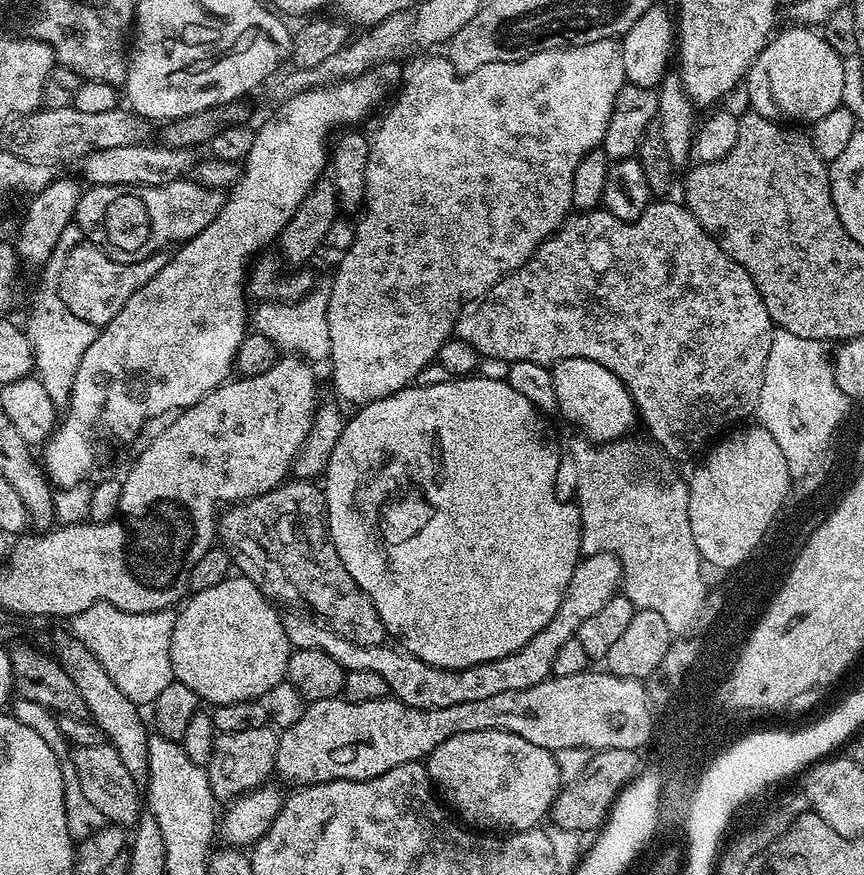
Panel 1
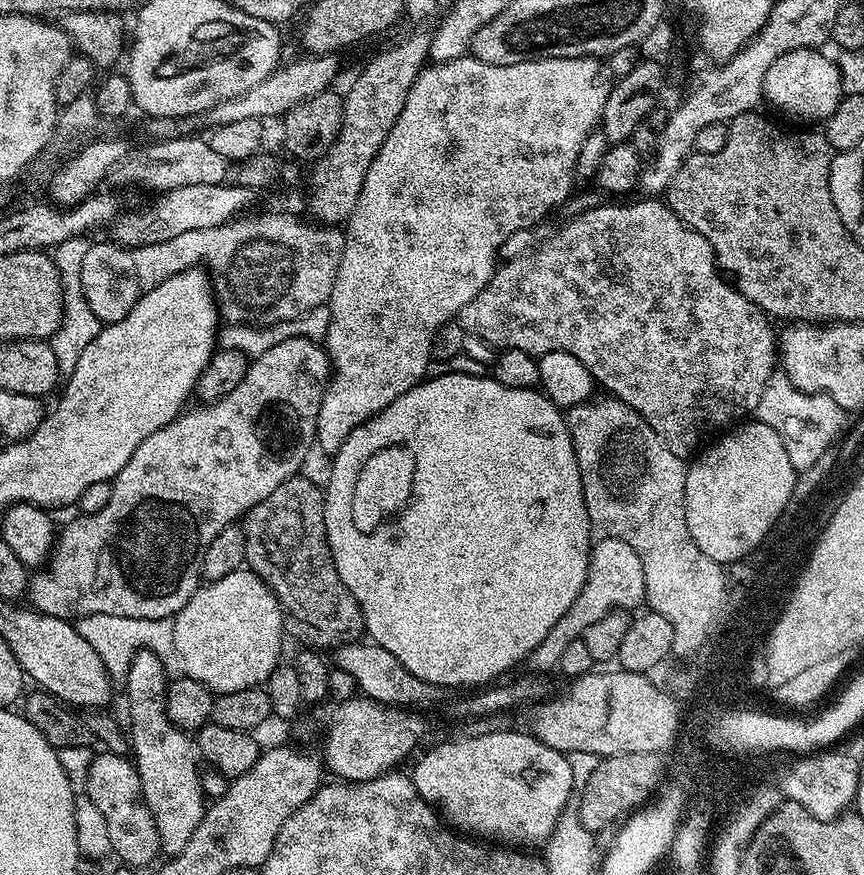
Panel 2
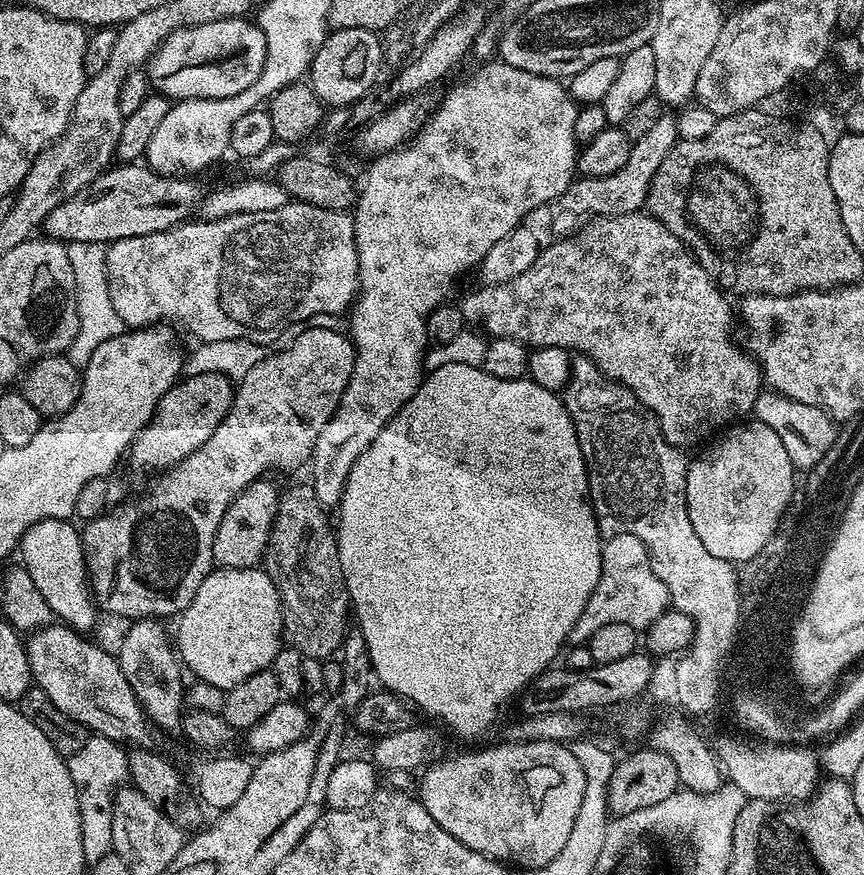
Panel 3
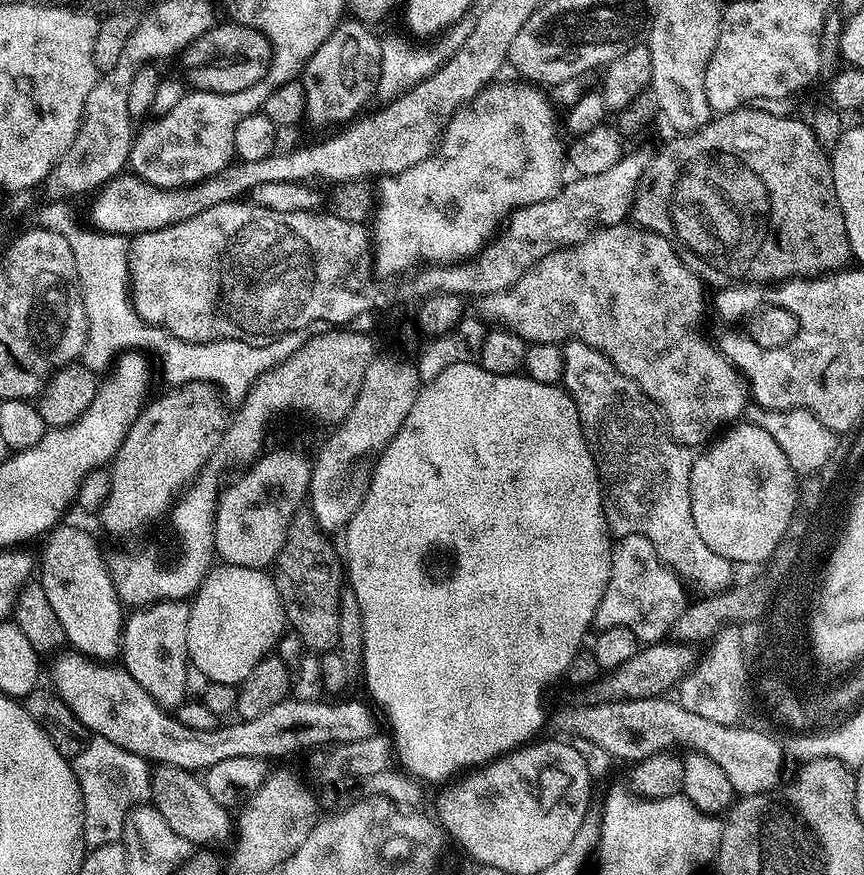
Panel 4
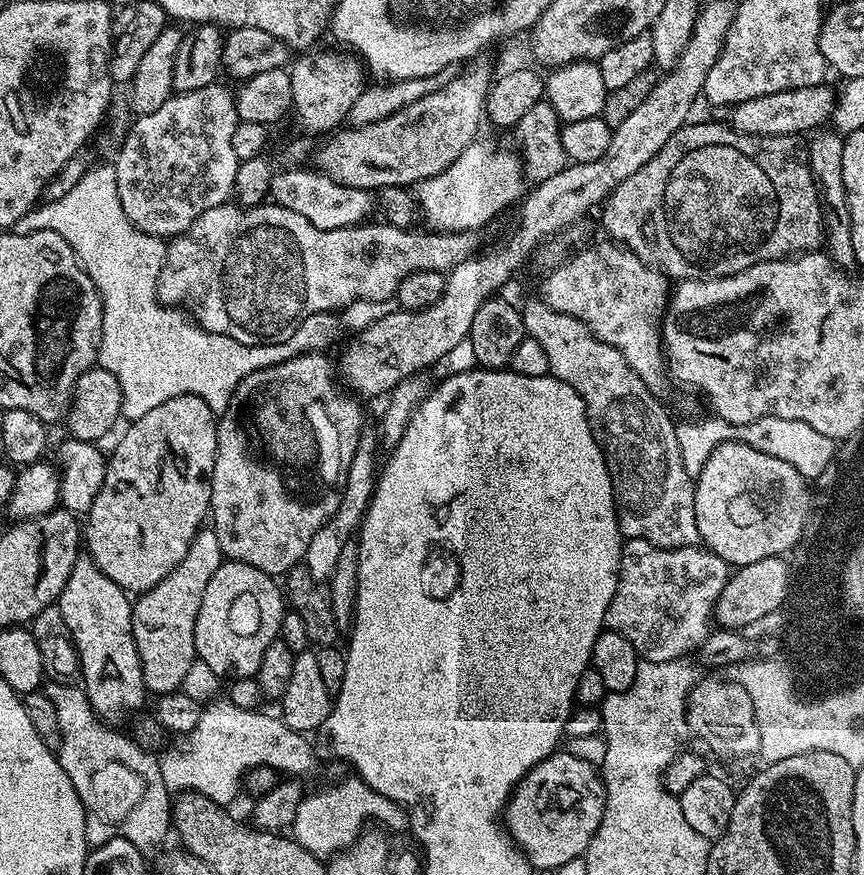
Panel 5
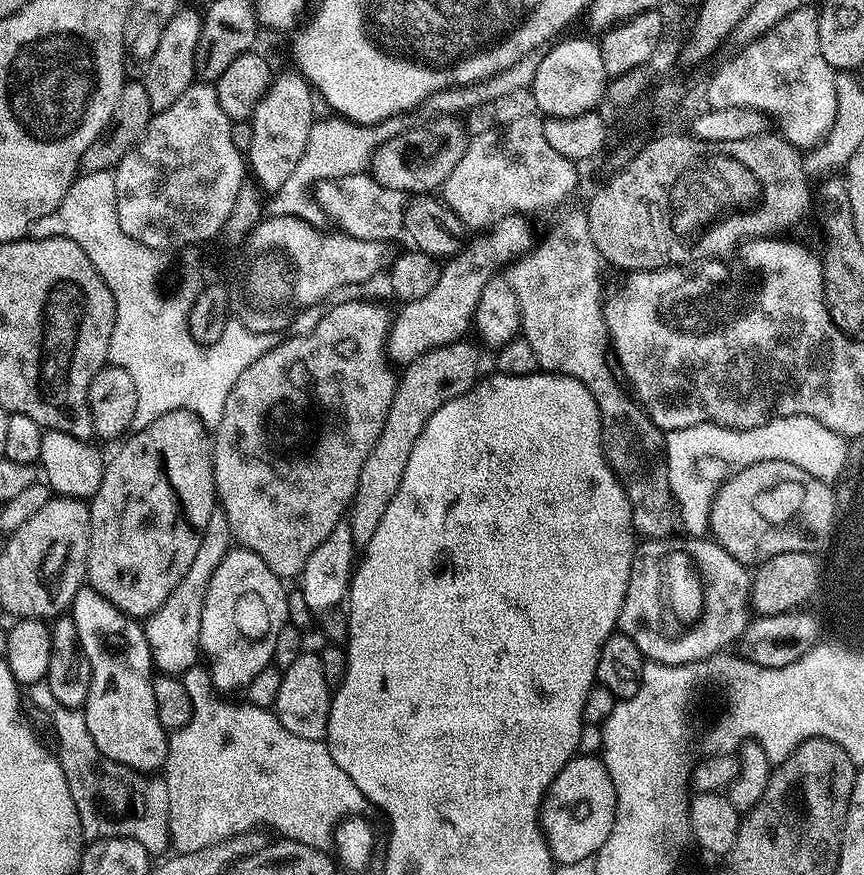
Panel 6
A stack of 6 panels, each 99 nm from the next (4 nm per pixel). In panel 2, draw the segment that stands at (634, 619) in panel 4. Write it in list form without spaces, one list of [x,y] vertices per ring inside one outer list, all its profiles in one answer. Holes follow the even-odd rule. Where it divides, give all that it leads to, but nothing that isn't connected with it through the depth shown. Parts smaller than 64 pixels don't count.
[[[618,538],[597,539],[592,545],[586,582],[578,598],[574,598],[570,610],[566,610],[566,614],[562,614],[562,618],[554,622],[550,634],[546,634],[546,638],[542,638],[538,646],[534,646],[526,661],[527,667],[533,672],[545,674],[559,669],[560,659],[566,646],[570,646],[570,642],[581,639],[587,628],[594,626],[594,622],[598,622],[598,618],[606,618],[606,614],[617,610],[633,610],[632,608],[636,607],[639,609],[644,603],[644,567],[642,558],[638,558],[634,546],[626,546],[626,542]]]

